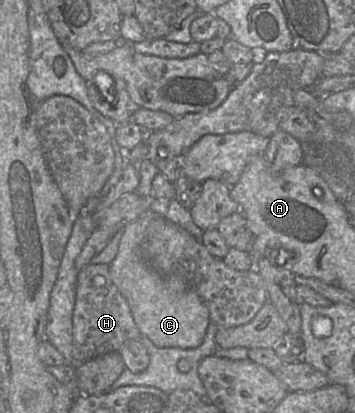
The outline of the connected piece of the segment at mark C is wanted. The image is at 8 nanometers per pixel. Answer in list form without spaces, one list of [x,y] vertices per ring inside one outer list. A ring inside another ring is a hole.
[[[142,216],[124,227],[118,252],[109,265],[110,277],[127,301],[133,320],[142,335],[147,336],[159,348],[195,349],[204,340],[210,323],[209,310],[197,293],[181,278],[158,273],[142,257],[141,244],[150,216]]]

